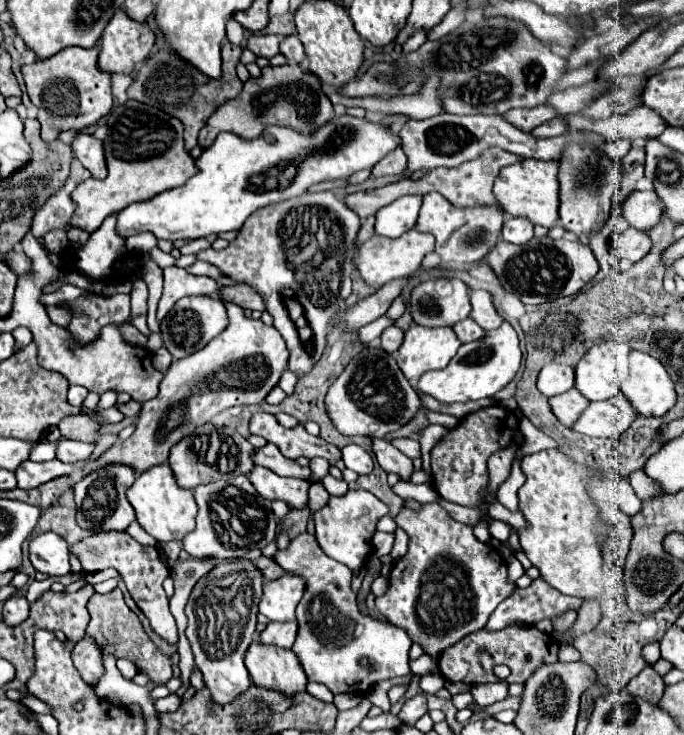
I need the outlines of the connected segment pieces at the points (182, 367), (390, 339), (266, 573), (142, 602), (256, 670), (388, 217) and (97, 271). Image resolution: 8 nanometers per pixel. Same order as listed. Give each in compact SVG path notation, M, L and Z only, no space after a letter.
M225 301L225 309L229 317L227 329L197 353L175 359L159 385L159 395L143 403L143 417L139 415L133 435L109 447L97 461L87 463L83 473L91 473L109 463L125 463L137 473L143 473L153 465L165 463L175 443L209 423L217 413L235 405L261 403L267 397L287 365L285 341L275 327L265 325L261 319L247 317L239 305Z
M391 325L383 331L381 335L381 347L387 351L387 353L395 353L399 349L399 345L403 343L403 331L397 327L397 325Z
M261 555L259 559L255 559L253 563L261 569L261 573L263 573L263 577L265 577L267 581L279 579L279 577L283 577L283 575L293 575L293 573L287 573L287 571L279 569L279 565L277 565L271 557L265 557L265 555Z
M107 531L107 533L95 533L95 535L85 537L83 541L75 543L75 545L71 545L71 553L75 553L81 559L83 571L87 571L87 573L103 571L105 567L117 569L121 573L131 597L137 601L141 611L147 615L153 631L161 639L165 639L169 645L175 645L179 641L177 623L175 623L175 617L169 611L169 597L165 595L165 589L163 589L163 581L171 575L171 571L161 561L157 547L145 547L145 545L137 543L127 533Z
M251 643L245 665L255 685L277 691L285 697L303 693L307 687L307 675L301 661L291 649L271 649L269 645Z
M407 195L407 197L399 197L393 203L381 207L377 211L375 231L379 235L391 237L391 239L401 237L405 231L409 231L417 225L421 203L423 203L423 197Z
M113 213L103 225L91 233L89 241L77 251L77 269L83 275L101 279L109 275L113 261L125 249L125 237L117 233L117 215Z

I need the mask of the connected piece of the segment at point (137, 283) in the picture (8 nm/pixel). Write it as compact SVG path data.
M139 277L139 279L133 279L131 315L145 315L145 313L147 313L147 283Z

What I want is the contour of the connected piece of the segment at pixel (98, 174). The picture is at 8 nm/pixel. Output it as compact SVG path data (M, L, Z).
M77 133L71 149L75 153L75 159L83 163L83 167L95 177L95 179L105 179L107 177L107 167L105 167L105 155L103 155L103 143L89 135L89 133Z

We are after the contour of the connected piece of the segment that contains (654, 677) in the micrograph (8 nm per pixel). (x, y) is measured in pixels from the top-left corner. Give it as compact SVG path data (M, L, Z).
M645 667L637 677L633 677L627 685L627 691L633 697L641 697L645 701L649 701L651 705L657 705L659 699L663 697L663 689L665 683L661 679L659 673L655 673L651 667Z

